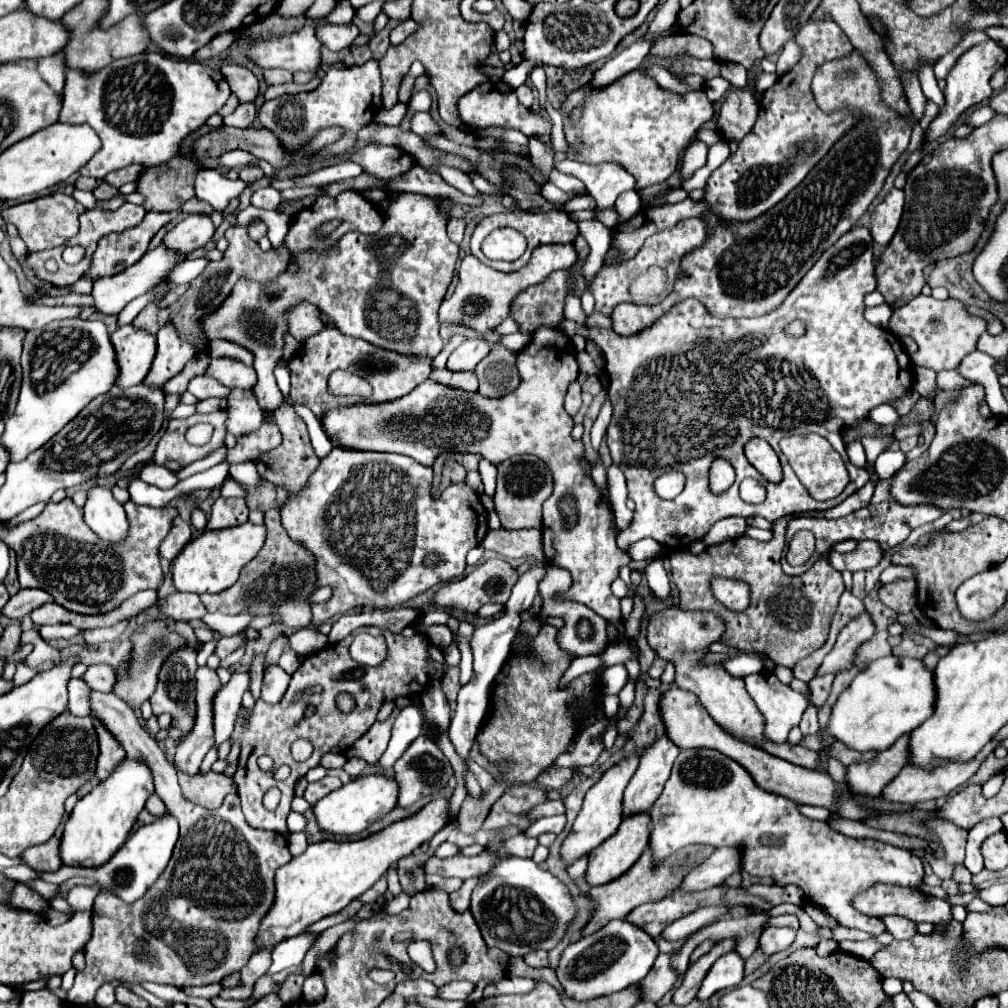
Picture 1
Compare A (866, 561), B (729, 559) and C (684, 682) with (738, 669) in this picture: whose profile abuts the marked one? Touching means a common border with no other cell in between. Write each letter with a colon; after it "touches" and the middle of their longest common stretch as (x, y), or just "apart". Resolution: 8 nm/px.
A: apart
B: touches (753, 655)
C: touches (729, 672)

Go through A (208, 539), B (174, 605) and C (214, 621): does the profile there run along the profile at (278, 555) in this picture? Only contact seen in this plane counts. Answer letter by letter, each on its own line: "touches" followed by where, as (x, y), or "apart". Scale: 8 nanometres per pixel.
A: touches (243, 566)
B: touches (203, 604)
C: touches (233, 614)

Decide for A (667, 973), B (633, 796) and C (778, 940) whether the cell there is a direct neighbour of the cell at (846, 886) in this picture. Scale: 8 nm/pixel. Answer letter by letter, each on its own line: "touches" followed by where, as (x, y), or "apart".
A: apart
B: touches (665, 782)
C: apart

